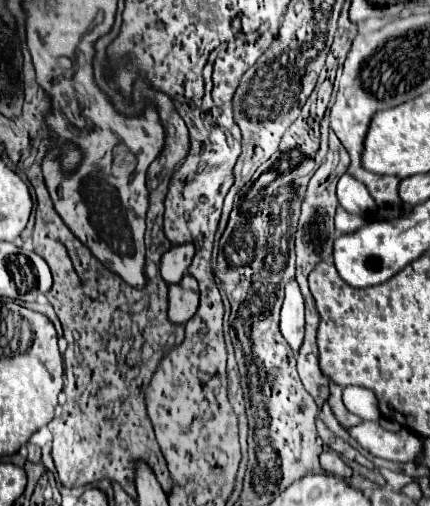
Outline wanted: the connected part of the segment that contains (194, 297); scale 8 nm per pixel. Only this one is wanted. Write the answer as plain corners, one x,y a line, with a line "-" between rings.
184,274
184,278
178,284
170,286
168,292
168,316
172,322
182,324
188,322
200,302
200,284
192,274

